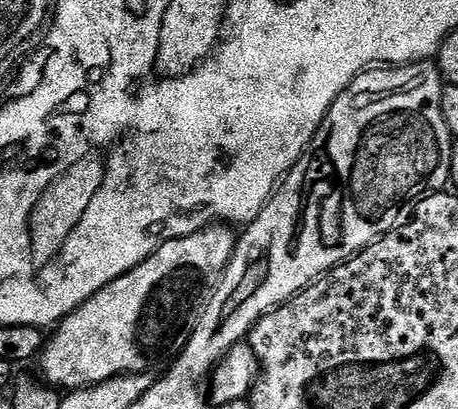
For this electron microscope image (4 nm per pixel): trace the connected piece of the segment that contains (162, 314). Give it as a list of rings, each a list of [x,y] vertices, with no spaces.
[[[212,226],[203,228],[192,236],[165,242],[132,272],[125,273],[105,286],[96,296],[86,300],[76,312],[70,312],[50,333],[52,336],[44,343],[38,357],[37,365],[48,380],[44,381],[55,390],[88,388],[91,384],[100,384],[134,372],[150,373],[151,368],[157,367],[162,360],[174,361],[185,350],[207,301],[219,285],[219,279],[223,277],[223,271],[235,252],[236,235],[228,232],[228,229]]]

